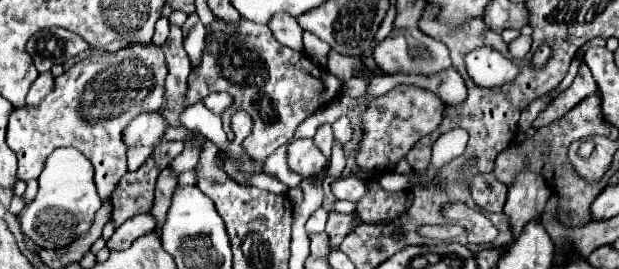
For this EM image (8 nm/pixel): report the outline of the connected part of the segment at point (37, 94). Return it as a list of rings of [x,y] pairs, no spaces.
[[[47,71],[47,73],[41,73],[41,75],[33,81],[33,85],[31,85],[29,93],[27,93],[27,105],[29,105],[29,107],[37,107],[37,105],[53,91],[53,87],[55,87],[53,75],[51,75],[49,71]]]

